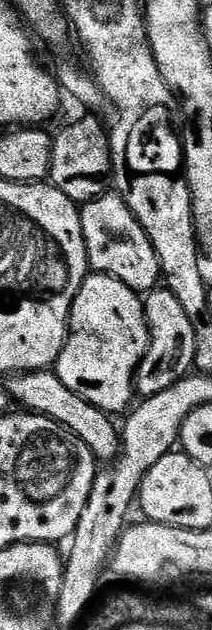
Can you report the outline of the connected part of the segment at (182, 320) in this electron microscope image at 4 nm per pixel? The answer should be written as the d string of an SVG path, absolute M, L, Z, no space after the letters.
M156 289L146 296L145 310L151 340L145 357L139 362L139 368L135 371L135 389L143 397L169 389L169 385L184 378L195 366L193 325L189 317L185 317L185 309L181 309L181 301L177 301L177 297L173 297L171 291Z

